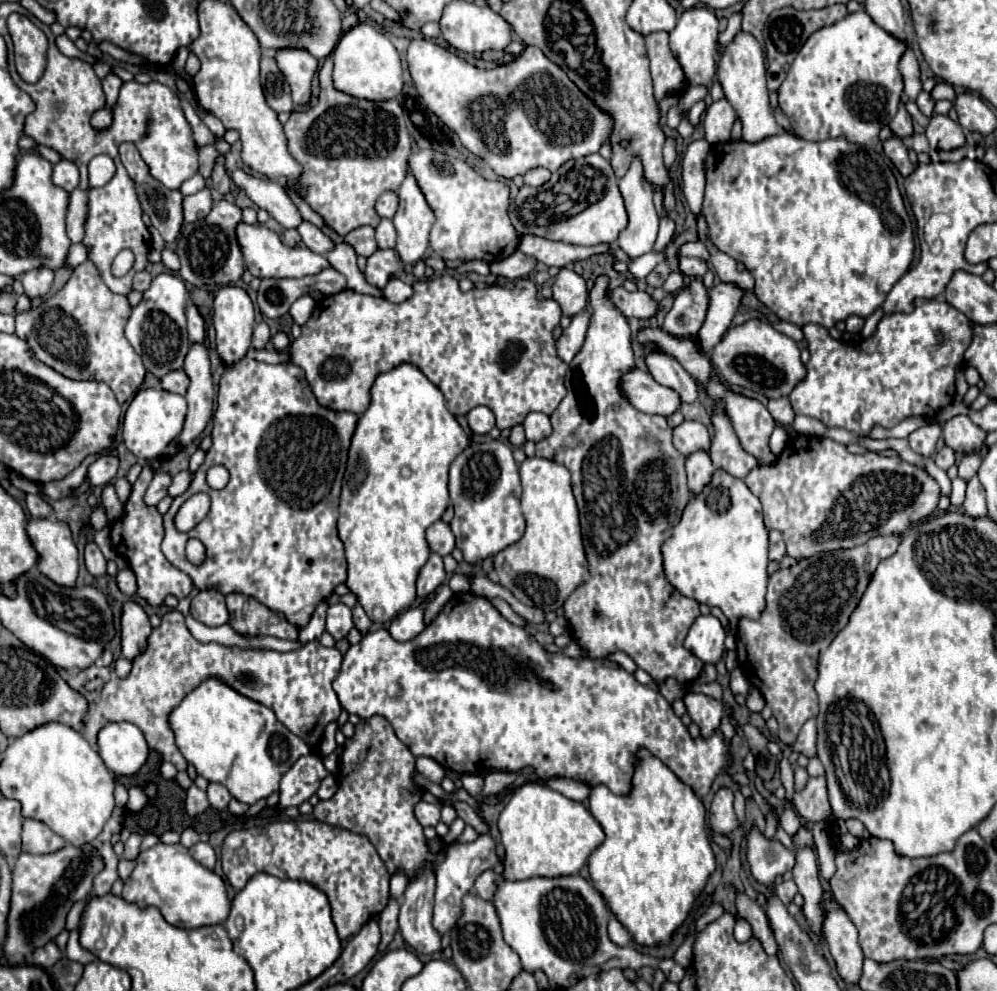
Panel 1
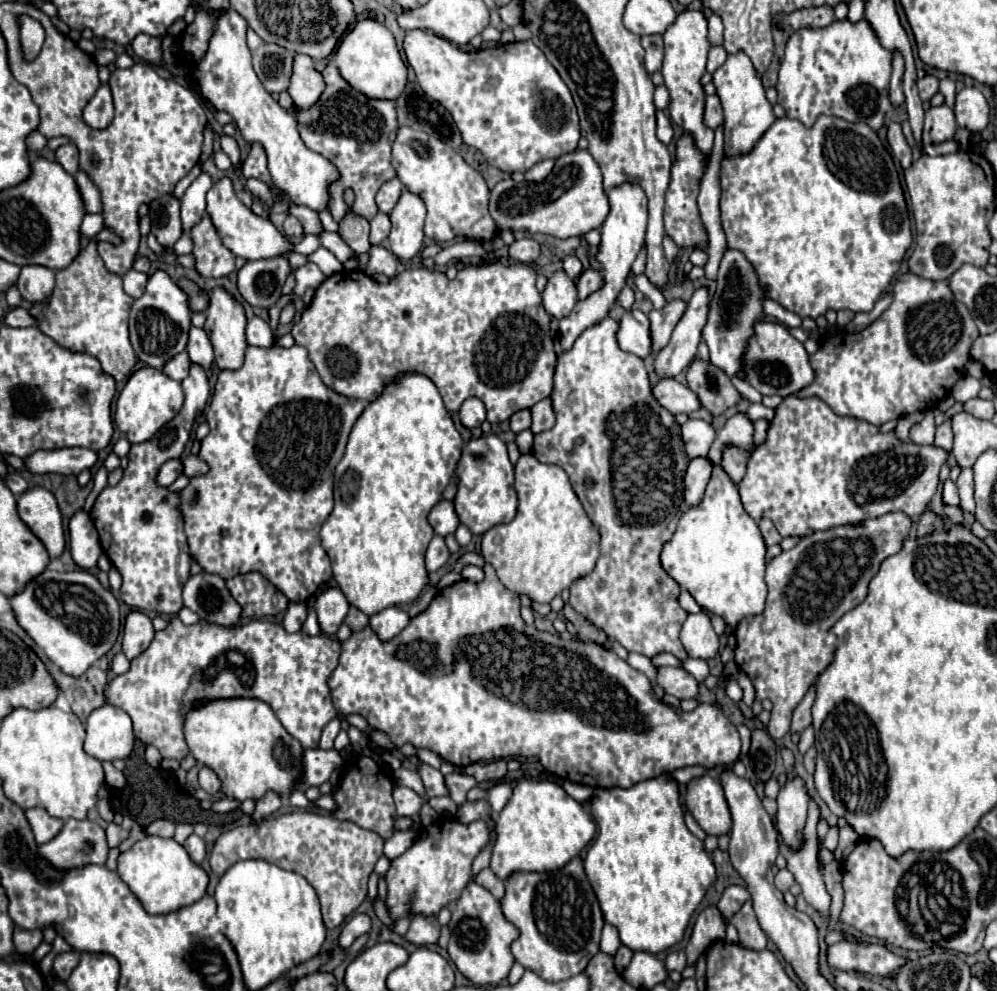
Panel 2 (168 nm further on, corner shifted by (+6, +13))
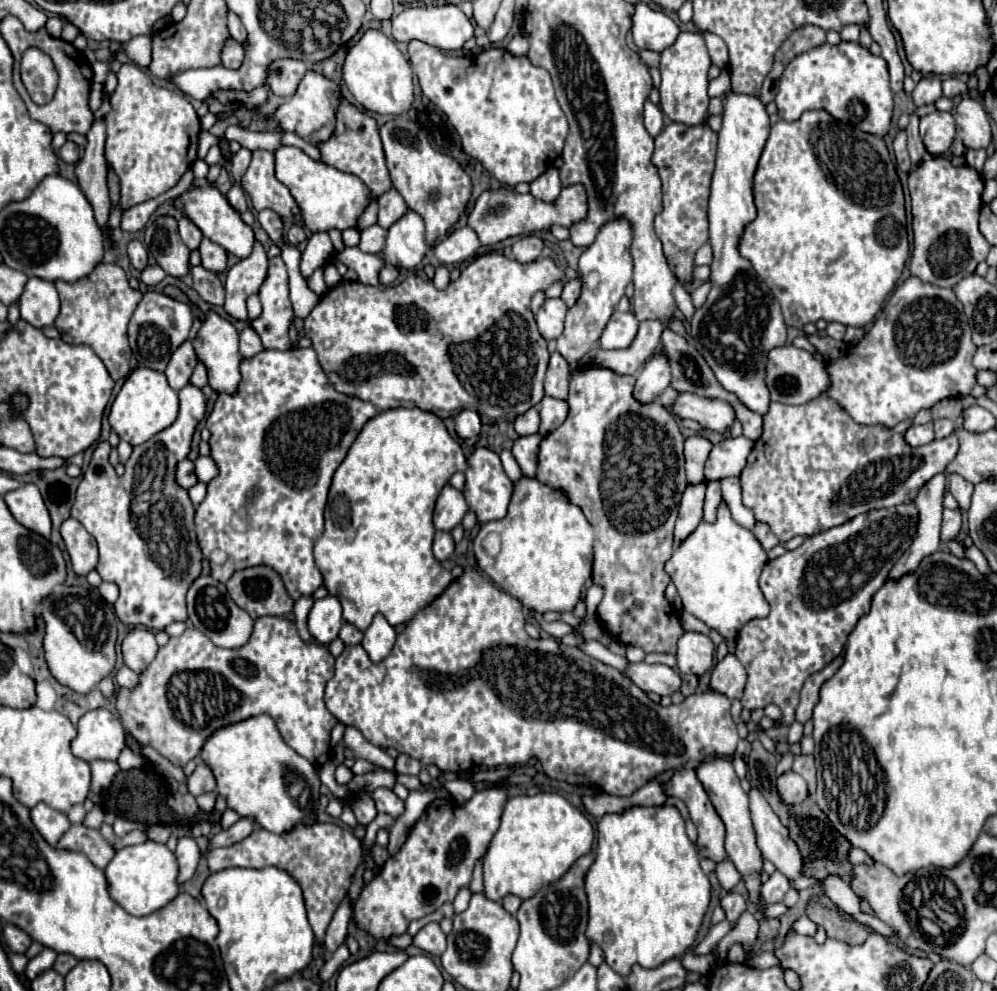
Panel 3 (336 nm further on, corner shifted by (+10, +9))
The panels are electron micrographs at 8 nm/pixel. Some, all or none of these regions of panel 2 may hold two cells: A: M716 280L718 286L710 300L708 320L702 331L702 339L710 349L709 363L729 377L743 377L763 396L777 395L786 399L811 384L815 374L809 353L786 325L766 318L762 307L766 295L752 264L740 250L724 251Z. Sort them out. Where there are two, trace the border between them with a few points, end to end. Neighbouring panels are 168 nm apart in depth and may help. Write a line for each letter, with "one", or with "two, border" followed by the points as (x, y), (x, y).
A: two, border (765, 318), (752, 325), (752, 333), (746, 340), (740, 356), (743, 376)

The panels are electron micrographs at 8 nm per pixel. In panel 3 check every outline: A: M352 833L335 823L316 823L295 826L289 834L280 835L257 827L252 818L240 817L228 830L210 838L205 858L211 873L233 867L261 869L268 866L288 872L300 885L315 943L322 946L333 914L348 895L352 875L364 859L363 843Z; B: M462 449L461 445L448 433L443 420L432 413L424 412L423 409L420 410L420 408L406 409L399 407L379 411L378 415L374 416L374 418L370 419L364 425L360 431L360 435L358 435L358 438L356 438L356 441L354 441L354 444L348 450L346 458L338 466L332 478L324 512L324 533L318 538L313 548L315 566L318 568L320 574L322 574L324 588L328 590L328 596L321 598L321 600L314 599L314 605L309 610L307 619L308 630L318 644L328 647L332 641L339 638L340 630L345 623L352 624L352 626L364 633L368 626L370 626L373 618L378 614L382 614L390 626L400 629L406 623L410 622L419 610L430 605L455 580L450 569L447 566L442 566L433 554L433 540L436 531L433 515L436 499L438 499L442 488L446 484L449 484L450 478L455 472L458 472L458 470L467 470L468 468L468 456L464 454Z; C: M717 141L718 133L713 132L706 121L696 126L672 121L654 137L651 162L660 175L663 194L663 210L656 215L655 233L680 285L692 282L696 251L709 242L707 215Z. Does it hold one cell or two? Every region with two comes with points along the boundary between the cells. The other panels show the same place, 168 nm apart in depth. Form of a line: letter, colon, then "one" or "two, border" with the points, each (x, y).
A: two, border (256, 826), (239, 841), (231, 845), (216, 847), (206, 854)
B: two, border (328, 595), (333, 595), (339, 601), (345, 622)
C: one

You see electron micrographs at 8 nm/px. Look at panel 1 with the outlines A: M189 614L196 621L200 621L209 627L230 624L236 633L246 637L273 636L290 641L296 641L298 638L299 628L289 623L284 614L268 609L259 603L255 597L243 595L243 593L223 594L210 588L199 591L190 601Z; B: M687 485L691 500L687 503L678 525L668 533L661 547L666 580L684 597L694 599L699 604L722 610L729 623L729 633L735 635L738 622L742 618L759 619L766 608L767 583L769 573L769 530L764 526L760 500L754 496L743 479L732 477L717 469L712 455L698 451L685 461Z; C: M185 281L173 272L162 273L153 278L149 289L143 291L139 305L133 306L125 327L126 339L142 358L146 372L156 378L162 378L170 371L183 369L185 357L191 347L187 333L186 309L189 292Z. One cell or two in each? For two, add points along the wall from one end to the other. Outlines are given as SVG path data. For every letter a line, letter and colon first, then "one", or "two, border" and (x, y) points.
A: two, border (225, 594), (224, 601), (229, 612), (229, 623)
B: two, border (717, 469), (702, 490), (691, 498)
C: one

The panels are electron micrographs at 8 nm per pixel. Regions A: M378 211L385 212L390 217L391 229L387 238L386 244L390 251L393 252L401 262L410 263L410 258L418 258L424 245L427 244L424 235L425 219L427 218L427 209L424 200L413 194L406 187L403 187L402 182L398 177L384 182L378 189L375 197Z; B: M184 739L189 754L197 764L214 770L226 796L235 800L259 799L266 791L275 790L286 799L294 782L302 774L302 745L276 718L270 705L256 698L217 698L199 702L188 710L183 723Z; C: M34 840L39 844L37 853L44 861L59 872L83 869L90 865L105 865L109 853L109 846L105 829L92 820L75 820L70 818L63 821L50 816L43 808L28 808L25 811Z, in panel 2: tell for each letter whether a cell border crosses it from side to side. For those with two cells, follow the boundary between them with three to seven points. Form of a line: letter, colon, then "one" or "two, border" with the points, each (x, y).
A: two, border (403, 187), (396, 201), (389, 214)
B: one
C: two, border (64, 821), (54, 837), (39, 845)

